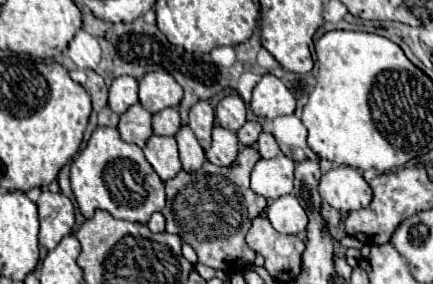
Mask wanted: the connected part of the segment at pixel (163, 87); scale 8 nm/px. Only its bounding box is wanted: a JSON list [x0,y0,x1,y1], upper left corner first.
[139,70,183,112]

